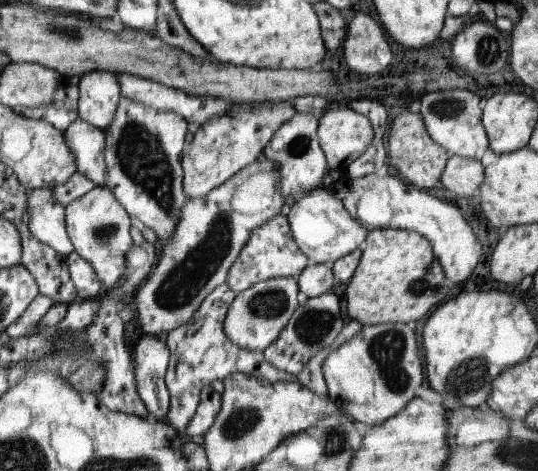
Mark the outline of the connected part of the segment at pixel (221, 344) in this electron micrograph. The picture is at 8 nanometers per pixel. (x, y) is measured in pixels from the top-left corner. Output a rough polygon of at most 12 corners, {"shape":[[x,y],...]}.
{"shape":[[226,283],[167,334],[167,423],[183,435],[200,395],[232,373],[295,381],[224,332]]}

